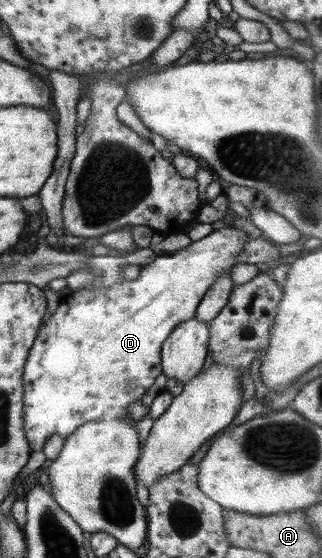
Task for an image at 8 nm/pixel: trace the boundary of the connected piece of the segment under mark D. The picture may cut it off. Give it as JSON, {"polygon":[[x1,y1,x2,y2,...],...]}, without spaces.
{"polygon":[[234,227,214,230,209,233,204,239,193,241,189,246,179,249,169,255,159,254,153,262,149,265,142,266,140,269,139,277,135,280,123,280,121,283,115,283,107,287,99,287,93,289,82,289,76,292,69,292,64,296,55,308,55,314,51,314,51,318,45,323,41,324,33,346,27,354,25,366,23,367,23,431,29,443,29,449,33,451,43,451,43,447,47,438,51,435,59,435,63,439,67,439,79,427,91,421,113,421,113,419,129,419,131,425,135,425,135,421,129,415,129,405,134,401,141,399,141,395,155,383,155,378,162,375,161,366,161,349,163,342,175,326,188,319,195,318,197,306,203,299,205,292,211,288,211,284,217,280,221,274,230,274,231,268,237,264,237,256,243,250,243,242,247,239,247,234,243,231,237,230]]}

